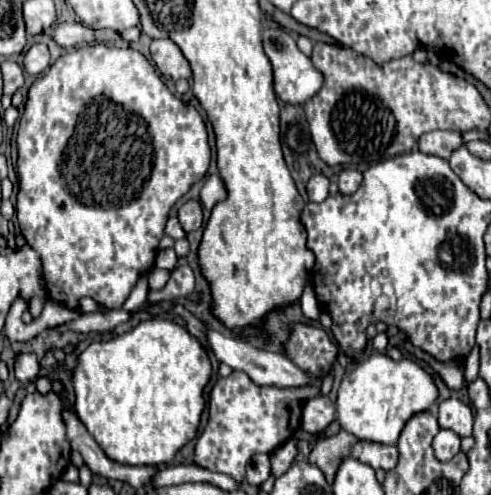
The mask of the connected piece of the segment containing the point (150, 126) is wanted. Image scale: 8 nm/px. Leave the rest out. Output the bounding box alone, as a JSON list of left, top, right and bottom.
[18,45,210,309]

